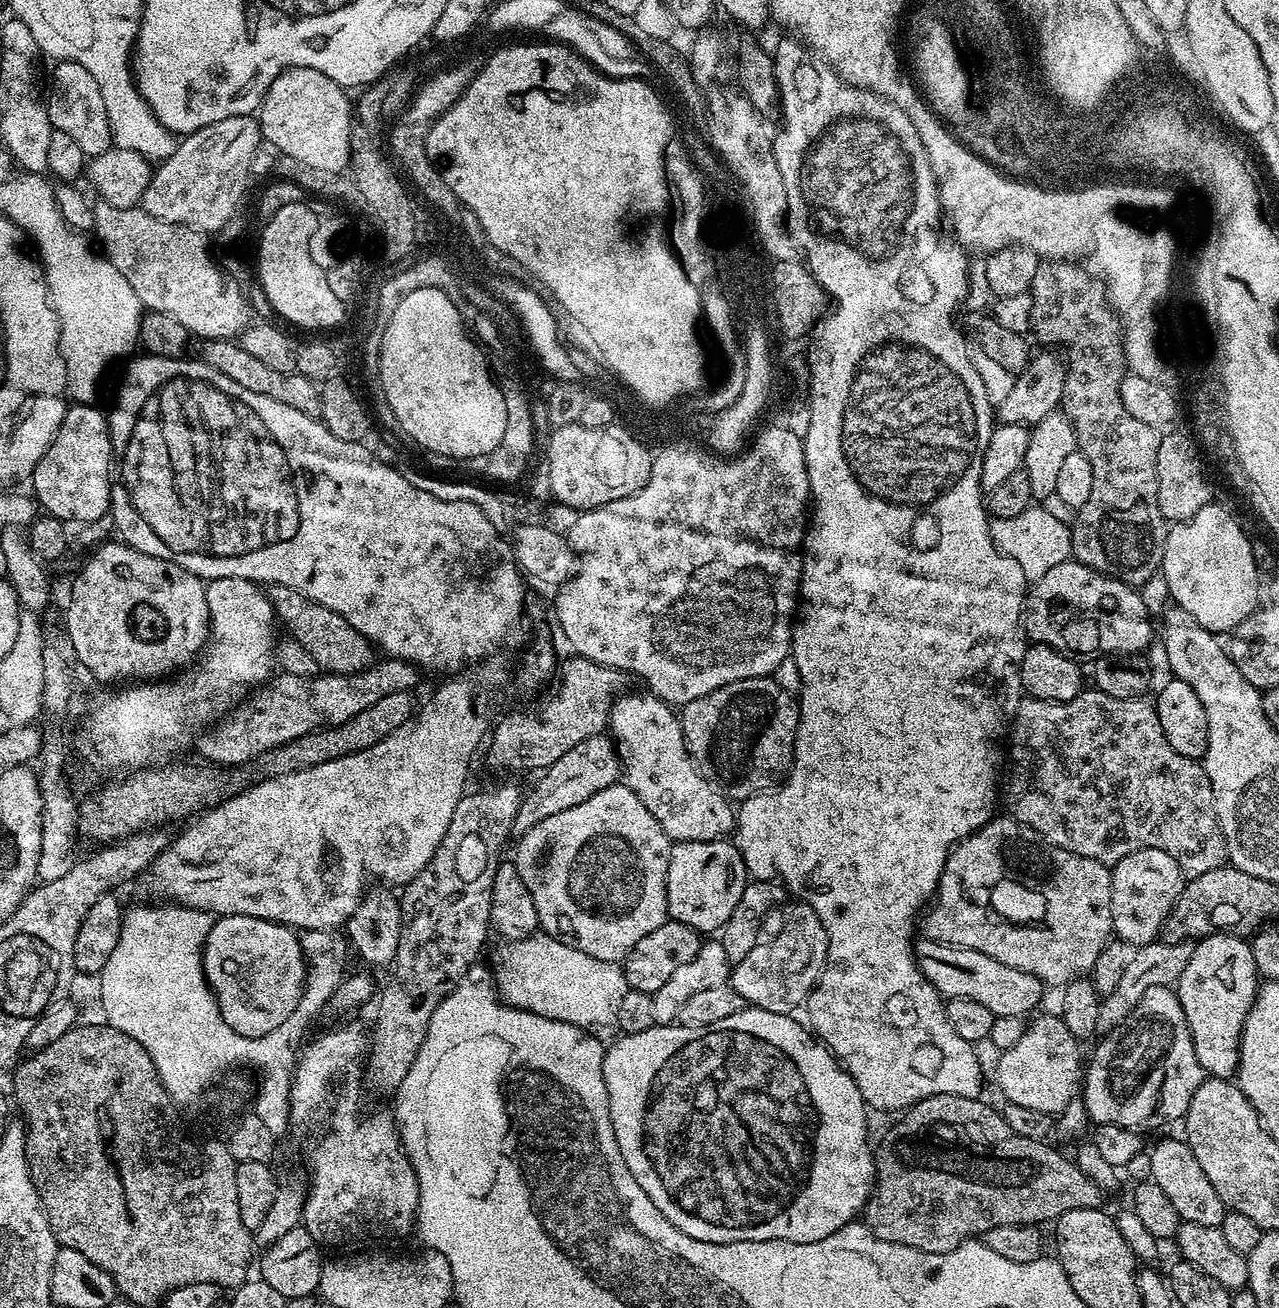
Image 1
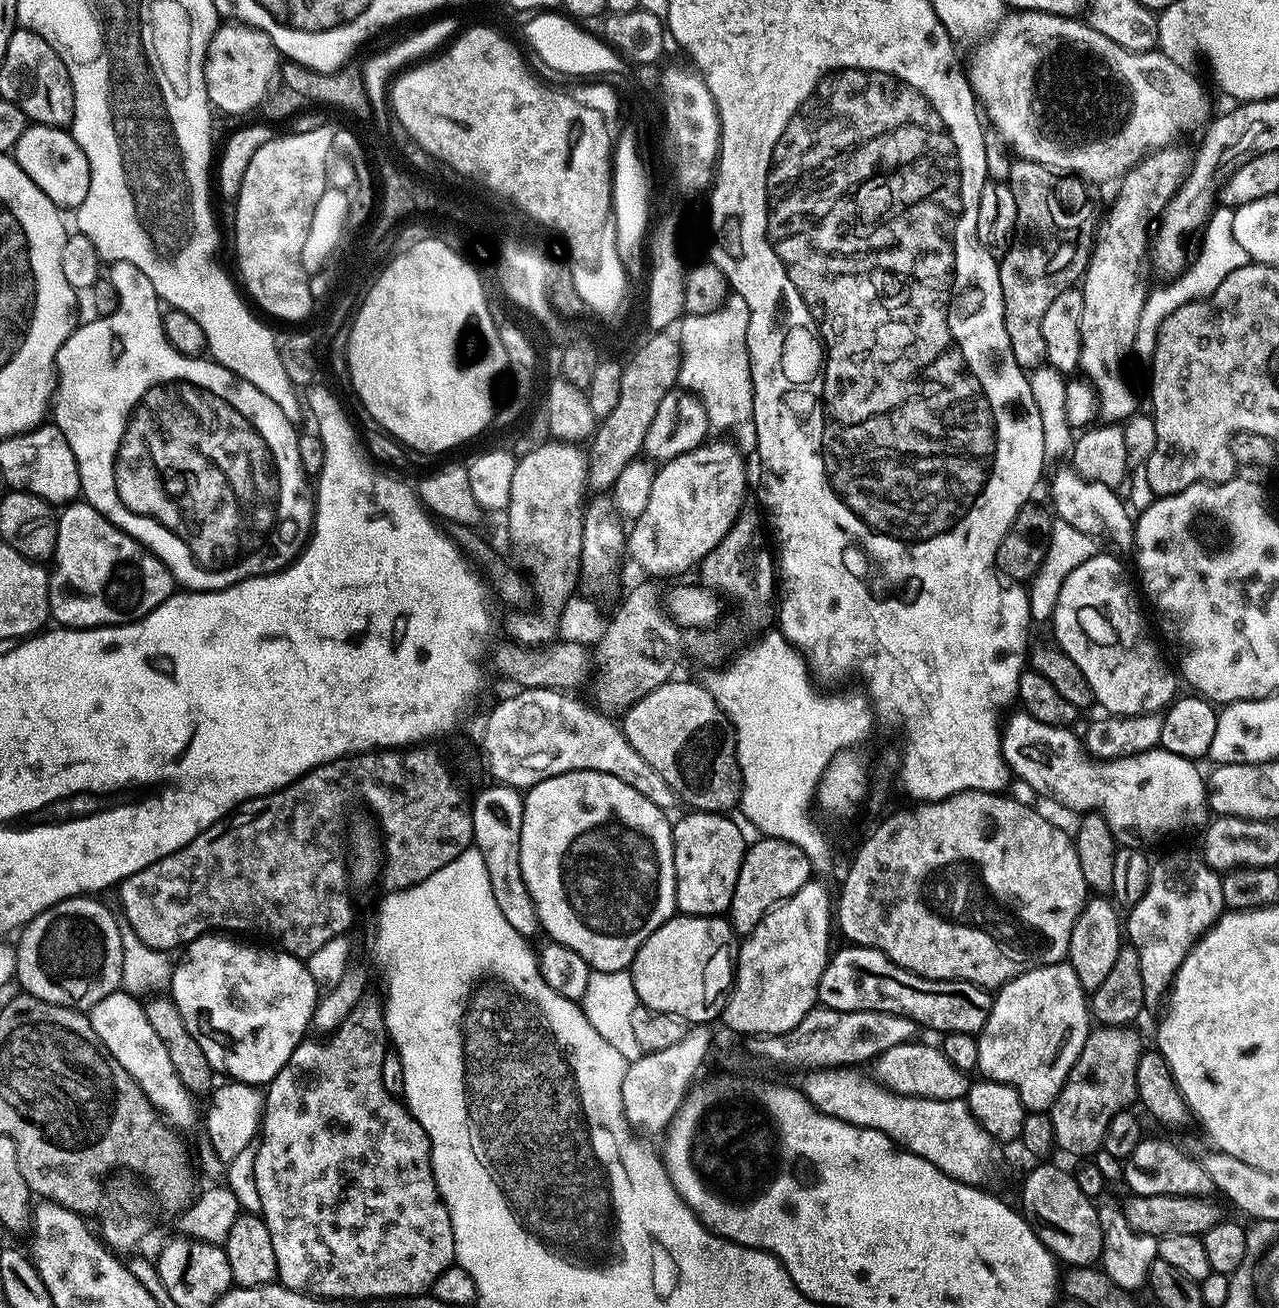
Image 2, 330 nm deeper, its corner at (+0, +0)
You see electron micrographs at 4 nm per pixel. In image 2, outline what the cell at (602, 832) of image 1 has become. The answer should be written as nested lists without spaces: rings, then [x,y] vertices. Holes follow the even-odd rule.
[[[582,770],[581,772],[567,772],[558,774],[554,778],[546,778],[538,782],[533,788],[527,789],[522,796],[524,813],[522,814],[522,842],[520,843],[520,865],[522,878],[530,890],[530,898],[536,907],[543,931],[549,932],[549,937],[558,938],[563,948],[569,948],[576,955],[581,956],[588,963],[589,969],[598,971],[618,972],[625,966],[631,965],[636,951],[662,926],[671,920],[677,911],[676,906],[676,871],[674,870],[674,850],[672,849],[673,821],[667,820],[665,809],[654,806],[650,798],[642,798],[634,786],[626,786],[618,778],[601,772]]]

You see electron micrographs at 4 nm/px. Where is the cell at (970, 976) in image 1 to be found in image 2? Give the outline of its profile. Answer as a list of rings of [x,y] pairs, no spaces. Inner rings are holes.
[[[843,946],[828,957],[826,970],[822,970],[822,978],[818,982],[818,1000],[823,1007],[838,1011],[874,1011],[889,1012],[910,1018],[921,1029],[933,1028],[939,1034],[950,1032],[979,1033],[986,1018],[990,1018],[990,1010],[994,999],[993,993],[977,984],[965,980],[927,980],[918,974],[908,972],[898,966],[886,954],[876,948],[859,946]]]

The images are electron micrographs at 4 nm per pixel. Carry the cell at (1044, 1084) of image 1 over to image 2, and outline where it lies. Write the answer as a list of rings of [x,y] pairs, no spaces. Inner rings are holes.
[[[1061,962],[1058,964],[1043,964],[1040,968],[1029,968],[1027,972],[1023,972],[1021,976],[1014,977],[995,993],[992,1009],[990,1010],[990,1018],[986,1018],[983,1028],[978,1033],[979,1071],[984,1071],[981,1073],[989,1080],[997,1080],[1003,1084],[1010,1085],[1014,1090],[1018,1090],[1018,1098],[1022,1098],[1024,1107],[1028,1112],[1048,1112],[1052,1105],[1056,1103],[1057,1098],[1059,1098],[1062,1086],[1066,1082],[1074,1062],[1078,1062],[1078,1054],[1082,1054],[1082,1046],[1086,1042],[1090,1031],[1088,1020],[1090,1021],[1090,1000],[1084,988],[1078,982],[1078,974],[1074,974],[1071,964]]]

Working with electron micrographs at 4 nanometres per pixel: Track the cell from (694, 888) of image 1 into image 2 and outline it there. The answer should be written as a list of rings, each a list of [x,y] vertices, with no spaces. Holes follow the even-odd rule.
[[[695,810],[687,814],[672,826],[676,906],[686,916],[720,916],[731,909],[746,839],[731,815]]]

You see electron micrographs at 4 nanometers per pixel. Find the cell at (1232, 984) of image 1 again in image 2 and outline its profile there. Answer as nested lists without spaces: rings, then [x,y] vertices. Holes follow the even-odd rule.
[[[1199,855],[1168,856],[1151,865],[1148,889],[1138,903],[1126,912],[1126,940],[1138,954],[1142,966],[1142,990],[1145,1005],[1165,999],[1176,972],[1188,957],[1196,941],[1224,915],[1222,876],[1205,864]]]

